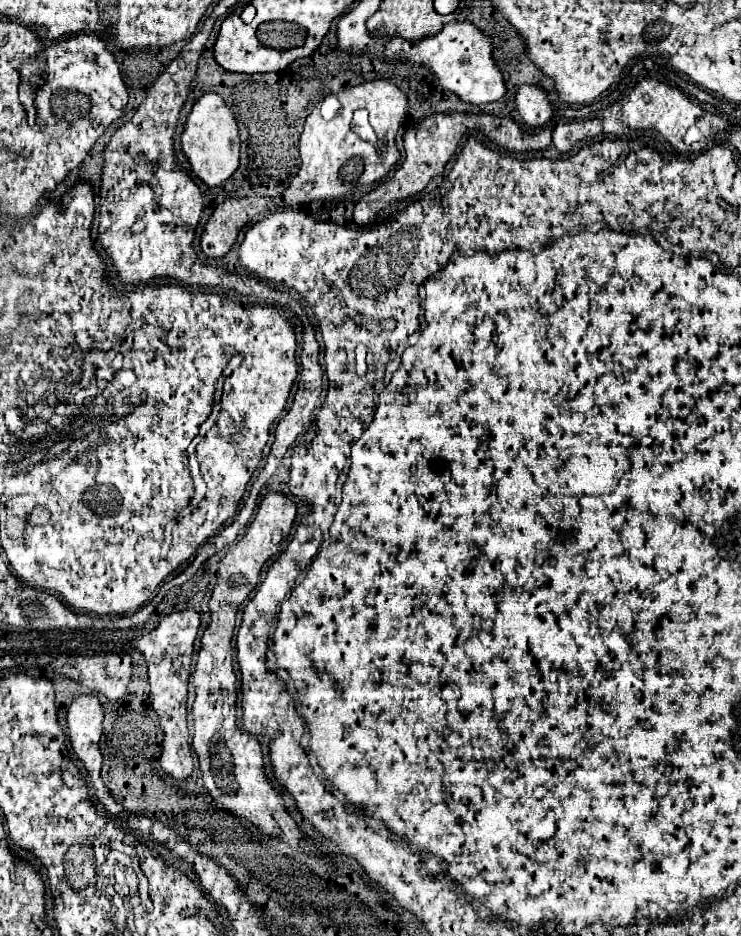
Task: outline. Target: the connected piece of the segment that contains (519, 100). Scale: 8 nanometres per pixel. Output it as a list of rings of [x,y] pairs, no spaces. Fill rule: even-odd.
[[[528,84],[520,86],[514,96],[514,104],[518,116],[530,128],[544,126],[554,114],[554,108],[550,106],[546,92],[538,86],[528,86]]]

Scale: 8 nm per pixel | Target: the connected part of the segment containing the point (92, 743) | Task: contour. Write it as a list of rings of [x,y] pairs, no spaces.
[[[80,694],[70,704],[68,714],[66,714],[66,722],[68,722],[70,746],[76,752],[76,756],[82,760],[82,764],[84,764],[88,776],[90,776],[96,800],[108,810],[108,814],[116,814],[116,800],[112,798],[110,790],[102,782],[102,774],[100,774],[102,772],[102,762],[104,762],[104,756],[102,756],[100,748],[98,748],[98,742],[100,742],[100,736],[102,736],[102,704],[100,704],[100,700],[96,696],[92,696],[92,694]]]

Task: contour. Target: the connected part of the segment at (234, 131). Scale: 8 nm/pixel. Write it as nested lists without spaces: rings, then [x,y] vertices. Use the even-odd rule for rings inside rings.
[[[212,92],[202,94],[194,102],[180,136],[182,152],[188,158],[192,172],[208,186],[218,186],[224,180],[228,180],[236,172],[240,162],[240,136],[236,120],[230,110],[220,110],[220,108],[226,108],[226,104],[218,94]]]

